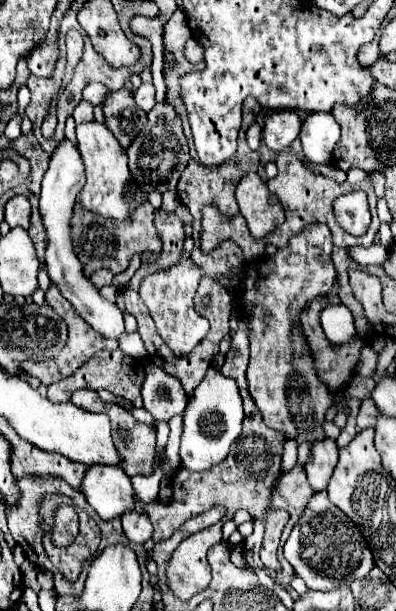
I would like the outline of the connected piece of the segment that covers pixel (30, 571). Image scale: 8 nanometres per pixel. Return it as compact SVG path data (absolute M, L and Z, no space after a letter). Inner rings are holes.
M25 561L21 565L21 571L23 571L23 581L25 581L25 587L30 587L37 594L41 590L37 582L37 567L31 563L31 561Z

